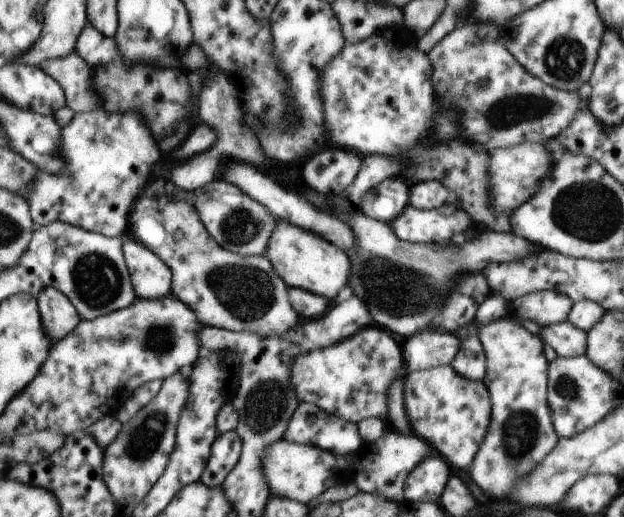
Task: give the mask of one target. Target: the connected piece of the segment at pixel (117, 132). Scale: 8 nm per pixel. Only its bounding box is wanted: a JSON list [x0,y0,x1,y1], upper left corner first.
[22,109,162,237]

